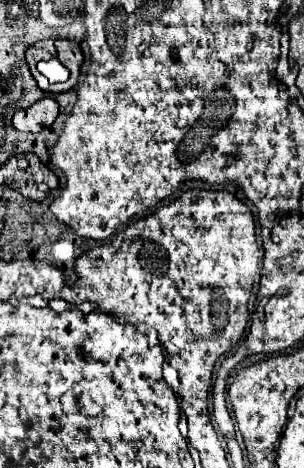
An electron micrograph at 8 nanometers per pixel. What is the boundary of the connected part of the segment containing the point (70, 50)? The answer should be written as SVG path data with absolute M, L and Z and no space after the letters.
M53 40L53 46L55 46L55 58L61 60L61 64L65 64L71 72L65 84L57 84L57 92L65 92L77 84L79 68L83 64L83 52L81 52L81 46L73 40Z

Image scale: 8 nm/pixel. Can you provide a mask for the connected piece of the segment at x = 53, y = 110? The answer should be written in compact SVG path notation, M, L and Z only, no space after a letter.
M43 98L27 110L19 110L13 116L13 128L19 132L41 132L49 128L59 114L59 104L53 98Z

